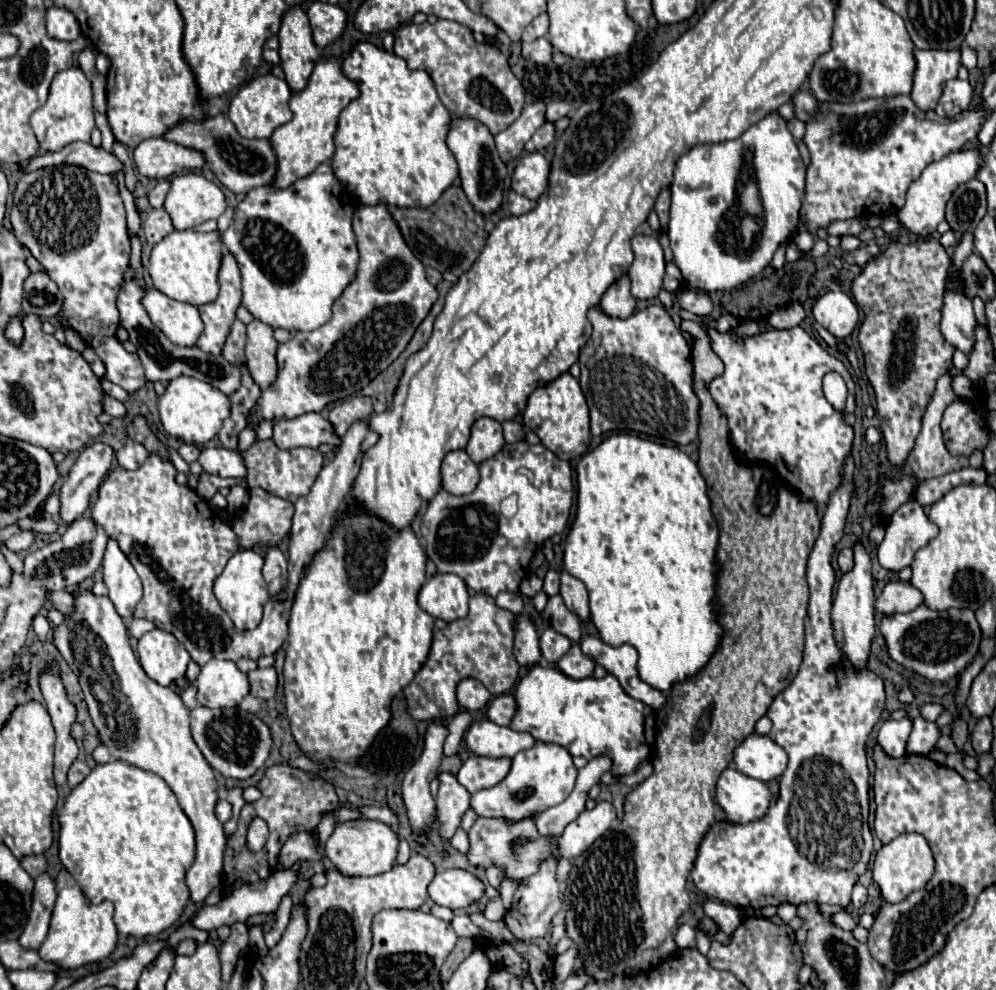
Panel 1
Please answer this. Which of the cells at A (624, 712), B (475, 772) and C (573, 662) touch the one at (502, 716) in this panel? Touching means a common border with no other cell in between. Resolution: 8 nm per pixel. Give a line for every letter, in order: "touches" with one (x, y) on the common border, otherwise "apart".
A: touches (515, 708)
B: apart
C: apart

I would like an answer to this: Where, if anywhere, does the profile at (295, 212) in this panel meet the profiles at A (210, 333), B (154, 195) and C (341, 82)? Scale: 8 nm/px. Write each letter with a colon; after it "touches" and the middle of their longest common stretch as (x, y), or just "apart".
A: touches (239, 273)
B: apart
C: touches (299, 178)

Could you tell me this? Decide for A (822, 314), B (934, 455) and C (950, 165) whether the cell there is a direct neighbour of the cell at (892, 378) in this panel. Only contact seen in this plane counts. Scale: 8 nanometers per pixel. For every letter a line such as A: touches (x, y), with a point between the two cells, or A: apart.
A: touches (855, 302)
B: touches (922, 415)
C: touches (924, 238)

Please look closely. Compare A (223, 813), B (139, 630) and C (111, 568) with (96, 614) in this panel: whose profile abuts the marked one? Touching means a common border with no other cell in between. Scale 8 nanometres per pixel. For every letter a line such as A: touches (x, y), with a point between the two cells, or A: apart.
A: touches (215, 814)
B: touches (128, 632)
C: touches (115, 608)

